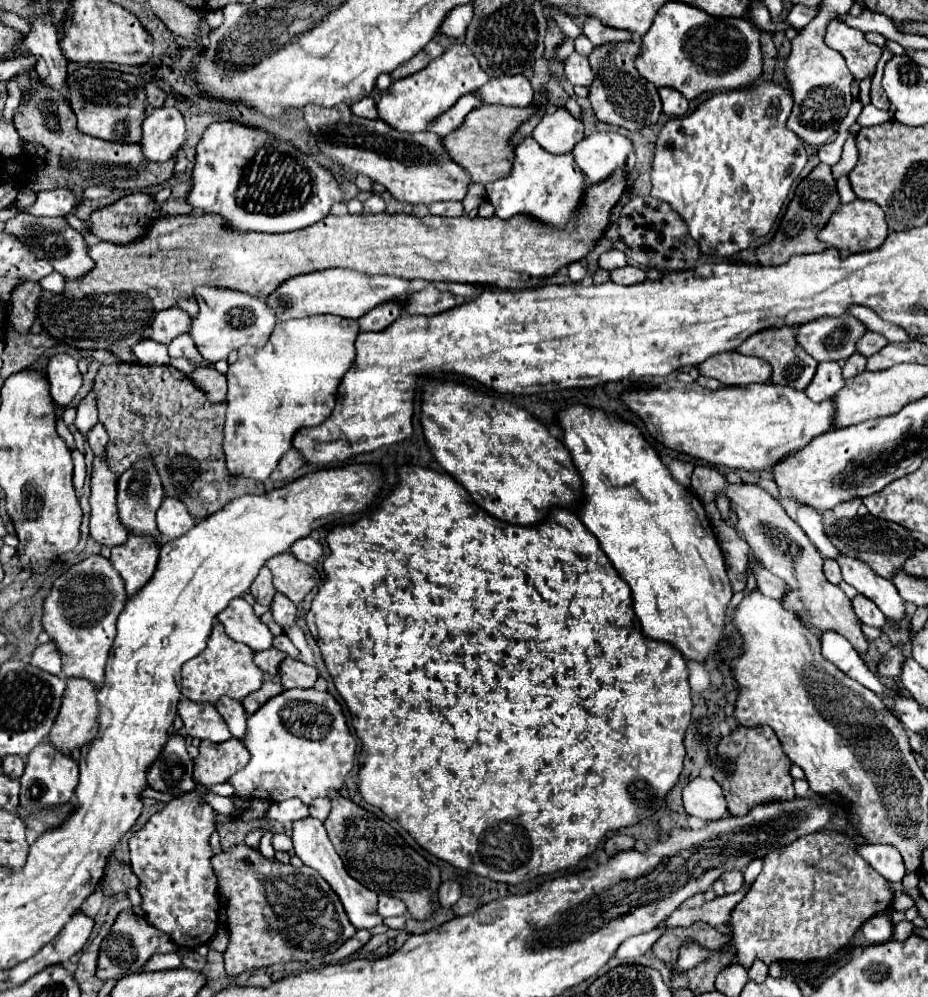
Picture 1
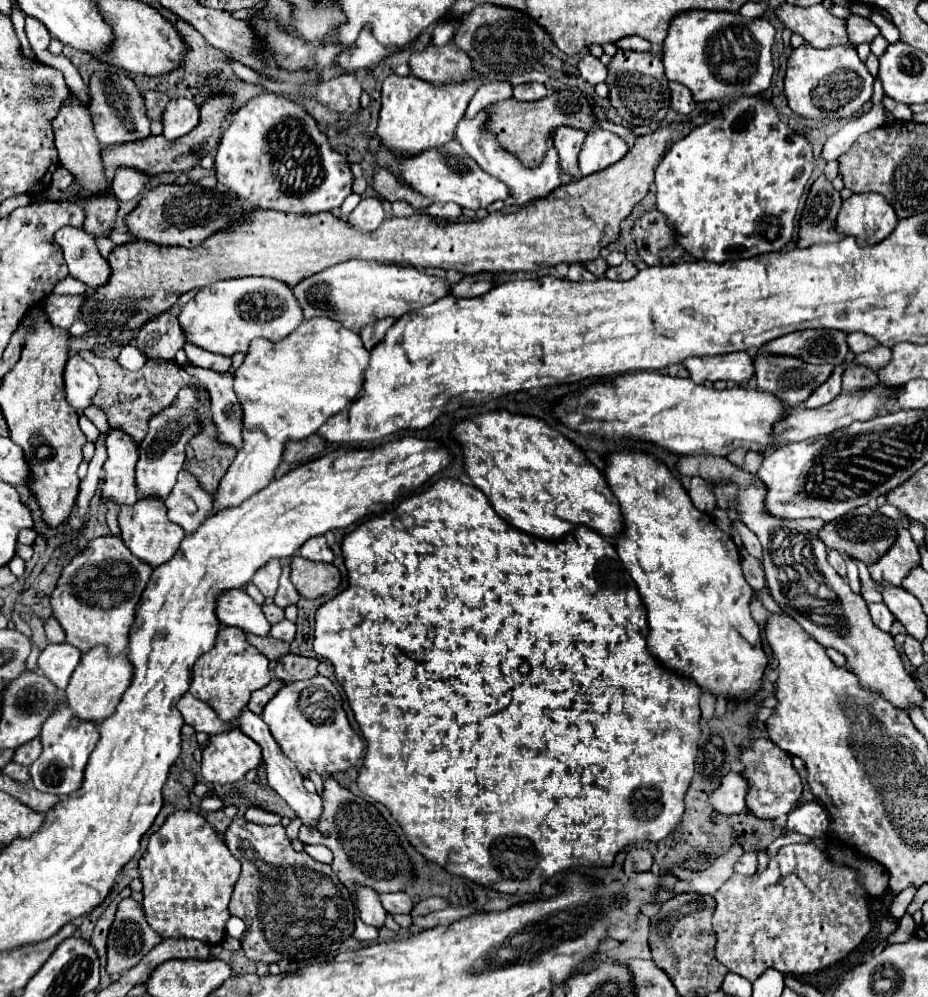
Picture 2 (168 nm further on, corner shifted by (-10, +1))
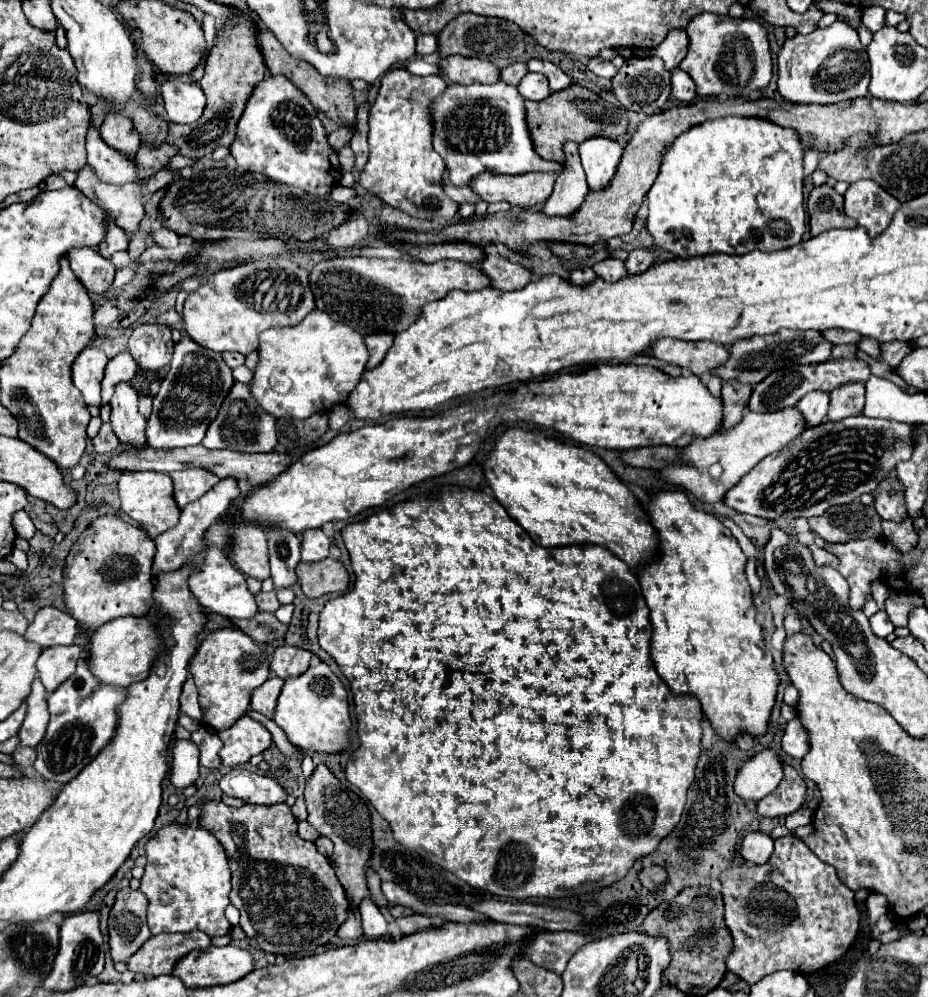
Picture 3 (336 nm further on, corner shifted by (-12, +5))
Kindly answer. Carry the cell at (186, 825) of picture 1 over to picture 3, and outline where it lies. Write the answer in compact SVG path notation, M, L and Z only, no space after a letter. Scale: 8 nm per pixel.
M168 824L146 842L146 858L148 864L140 880L140 892L150 900L148 926L152 934L200 930L208 936L224 936L230 932L232 926L224 916L232 890L230 864L222 844L212 832L204 826Z

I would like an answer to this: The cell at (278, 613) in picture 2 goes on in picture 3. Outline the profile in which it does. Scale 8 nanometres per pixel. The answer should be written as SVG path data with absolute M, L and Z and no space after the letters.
M272 590L272 592L260 592L260 594L256 594L256 602L258 602L258 608L260 608L262 612L274 614L274 612L280 608L280 602L278 602L274 590Z

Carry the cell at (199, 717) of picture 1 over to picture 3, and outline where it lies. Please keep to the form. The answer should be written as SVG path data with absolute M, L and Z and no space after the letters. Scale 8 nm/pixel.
M188 676L188 680L184 682L184 688L182 688L180 710L182 710L186 716L190 716L190 718L194 718L194 720L198 720L198 722L202 722L202 718L204 718L202 706L200 706L200 702L198 702L198 690L196 690L194 680L192 680L190 676Z

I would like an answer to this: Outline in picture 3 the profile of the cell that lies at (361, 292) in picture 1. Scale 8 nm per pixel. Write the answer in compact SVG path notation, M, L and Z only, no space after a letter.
M334 258L316 264L310 270L310 290L316 308L332 314L334 320L356 328L360 334L374 332L404 332L416 320L422 306L444 298L450 290L482 290L488 288L488 278L478 268L458 260L440 260L434 264L414 260L384 260L384 258Z

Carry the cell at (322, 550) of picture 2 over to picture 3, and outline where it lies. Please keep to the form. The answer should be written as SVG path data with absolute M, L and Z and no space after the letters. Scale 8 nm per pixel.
M322 530L302 532L302 562L318 562L328 558L330 540Z

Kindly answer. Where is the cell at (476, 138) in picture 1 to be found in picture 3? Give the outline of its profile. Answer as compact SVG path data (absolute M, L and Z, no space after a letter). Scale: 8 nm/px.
M572 84L572 86L568 86L560 92L554 92L554 94L548 96L548 100L540 100L540 102L526 100L524 104L526 104L528 132L530 132L534 150L544 160L564 162L562 146L568 140L580 144L580 142L584 142L586 138L592 138L592 136L618 138L618 136L628 132L628 118L624 118L626 114L620 112L610 102L602 100L590 88L584 88L580 84Z

